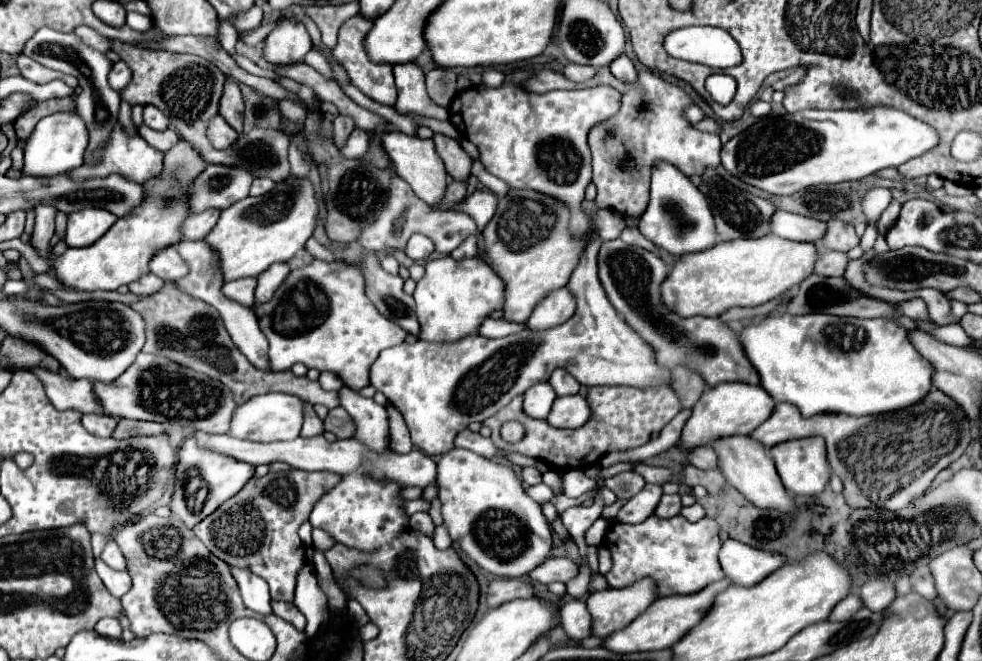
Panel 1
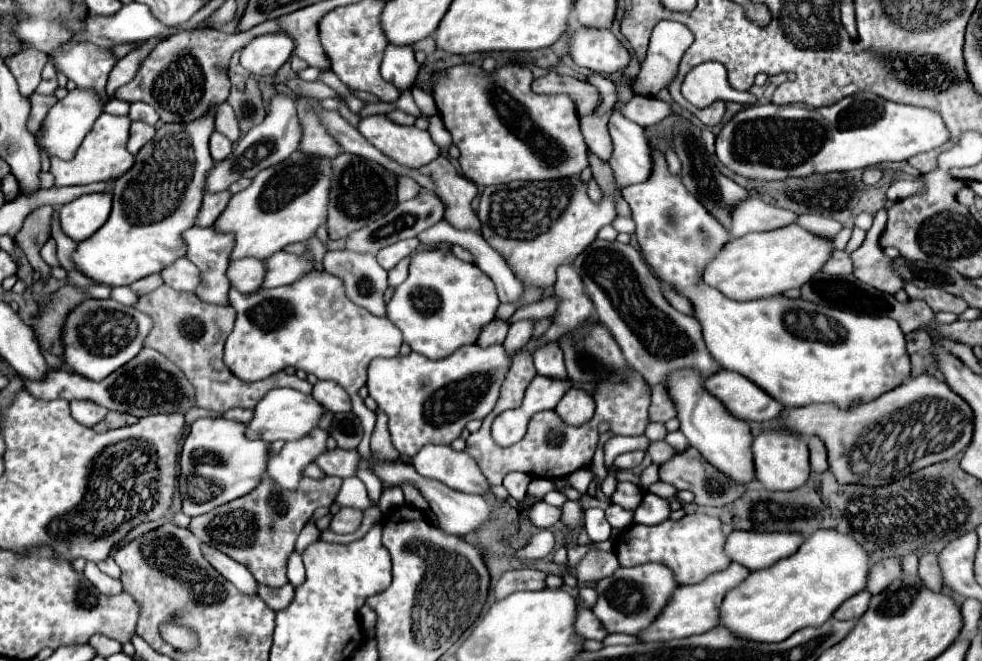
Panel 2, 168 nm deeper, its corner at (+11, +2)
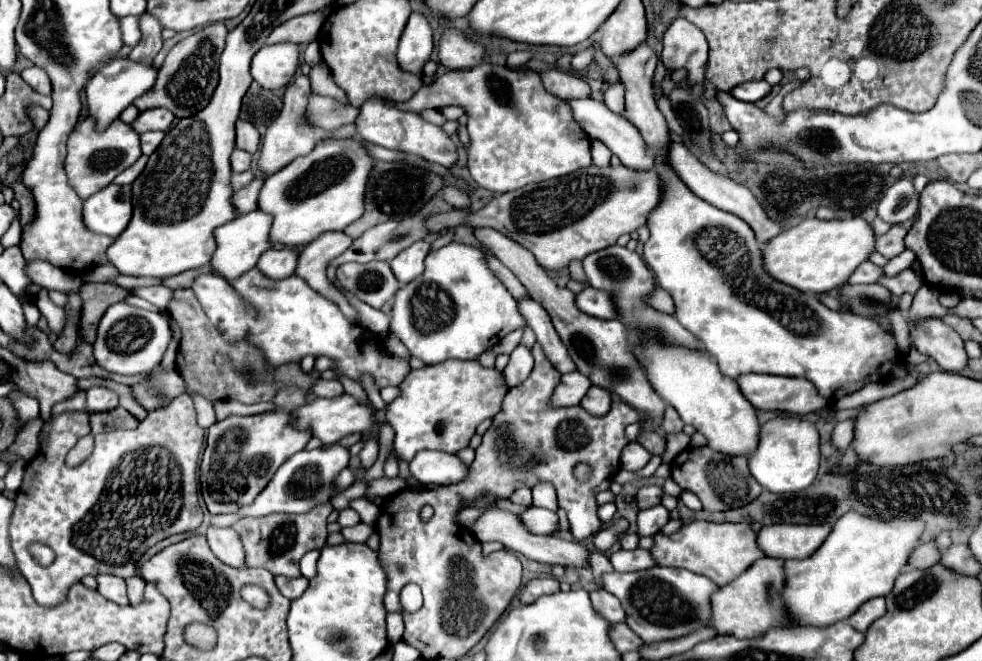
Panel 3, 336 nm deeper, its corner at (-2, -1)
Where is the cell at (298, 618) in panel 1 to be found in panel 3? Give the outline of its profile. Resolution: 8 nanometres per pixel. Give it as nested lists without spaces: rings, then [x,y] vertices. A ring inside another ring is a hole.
[[[276,576],[276,586],[278,586],[278,590],[280,590],[288,600],[296,600],[296,598],[300,598],[300,596],[304,594],[304,590],[308,588],[308,580],[306,580],[304,576],[294,578],[294,580],[284,578],[284,576]]]

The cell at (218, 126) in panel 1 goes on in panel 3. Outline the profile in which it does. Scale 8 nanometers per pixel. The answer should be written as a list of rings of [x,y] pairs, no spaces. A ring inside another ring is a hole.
[[[234,150],[232,152],[232,172],[244,172],[244,170],[248,170],[250,168],[250,162],[252,162],[252,156],[248,154],[248,152],[244,152],[244,150]]]

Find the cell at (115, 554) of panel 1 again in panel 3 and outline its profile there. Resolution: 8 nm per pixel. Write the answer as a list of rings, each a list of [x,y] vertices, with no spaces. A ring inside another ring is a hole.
[[[134,576],[134,578],[128,578],[126,584],[128,584],[130,604],[132,604],[132,606],[138,606],[138,604],[142,602],[142,598],[144,598],[144,584],[146,584],[146,582],[144,582],[142,578]]]

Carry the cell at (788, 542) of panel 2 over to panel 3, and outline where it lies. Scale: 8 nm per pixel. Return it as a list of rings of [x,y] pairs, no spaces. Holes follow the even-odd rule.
[[[764,526],[758,534],[758,546],[772,558],[808,558],[816,552],[832,526]]]

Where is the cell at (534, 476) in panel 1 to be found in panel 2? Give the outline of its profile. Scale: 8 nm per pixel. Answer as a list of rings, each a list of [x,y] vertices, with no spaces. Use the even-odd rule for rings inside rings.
[[[513,471],[513,473],[507,473],[505,479],[503,479],[503,485],[505,489],[509,491],[509,495],[515,499],[515,501],[521,501],[527,493],[527,485],[529,485],[531,477],[527,473],[521,473],[521,471]]]

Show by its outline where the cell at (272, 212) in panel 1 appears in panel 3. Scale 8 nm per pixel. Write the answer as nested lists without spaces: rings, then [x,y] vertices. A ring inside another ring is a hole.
[[[326,138],[306,156],[268,176],[260,190],[260,210],[274,216],[270,242],[306,246],[322,232],[344,230],[364,214],[364,190],[374,160],[354,138]],[[338,160],[338,164],[336,164]]]

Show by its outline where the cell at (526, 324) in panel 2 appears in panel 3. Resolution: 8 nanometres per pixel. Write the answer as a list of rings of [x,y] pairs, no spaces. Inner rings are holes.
[[[518,346],[510,354],[510,362],[502,372],[504,380],[506,380],[506,386],[512,388],[512,386],[518,386],[520,382],[524,382],[524,378],[528,378],[528,374],[532,372],[532,364],[534,364],[534,358],[530,354],[530,348]]]

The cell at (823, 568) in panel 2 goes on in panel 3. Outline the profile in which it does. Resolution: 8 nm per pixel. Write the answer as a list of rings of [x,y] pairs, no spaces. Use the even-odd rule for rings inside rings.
[[[852,510],[844,514],[844,518],[836,520],[830,536],[810,558],[786,560],[784,602],[788,606],[792,622],[796,622],[796,626],[830,626],[852,616],[852,612],[858,610],[858,606],[862,606],[866,600],[886,596],[892,590],[894,580],[904,572],[912,550],[920,542],[922,530],[924,524],[920,520],[894,518],[892,522],[884,522],[878,518],[864,518],[864,514],[856,514]]]

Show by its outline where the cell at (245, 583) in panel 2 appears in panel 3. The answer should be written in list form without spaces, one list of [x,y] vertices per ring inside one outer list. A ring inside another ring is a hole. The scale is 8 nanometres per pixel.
[[[210,526],[206,532],[210,550],[218,560],[232,568],[244,568],[244,550],[240,536],[236,536],[234,528],[218,528]]]

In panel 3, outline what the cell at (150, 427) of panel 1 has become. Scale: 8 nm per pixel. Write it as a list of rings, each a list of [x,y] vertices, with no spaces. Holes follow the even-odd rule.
[[[112,408],[108,412],[96,412],[90,414],[90,426],[92,426],[92,434],[100,434],[100,432],[110,432],[110,430],[132,430],[138,426],[138,420],[124,408]]]

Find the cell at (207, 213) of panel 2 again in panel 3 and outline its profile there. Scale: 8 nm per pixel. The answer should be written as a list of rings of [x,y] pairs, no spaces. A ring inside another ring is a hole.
[[[256,176],[248,186],[234,192],[232,202],[234,202],[238,214],[246,214],[246,212],[252,212],[258,208],[258,194],[260,194],[262,184],[264,184],[264,176]]]

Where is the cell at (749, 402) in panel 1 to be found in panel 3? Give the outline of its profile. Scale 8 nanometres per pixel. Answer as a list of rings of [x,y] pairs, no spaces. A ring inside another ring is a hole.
[[[746,374],[738,380],[740,390],[750,400],[754,408],[760,410],[782,410],[790,414],[810,414],[828,406],[828,400],[818,394],[816,386],[804,378],[788,378],[788,376],[768,376],[768,374]]]

